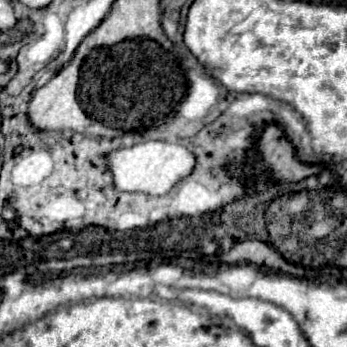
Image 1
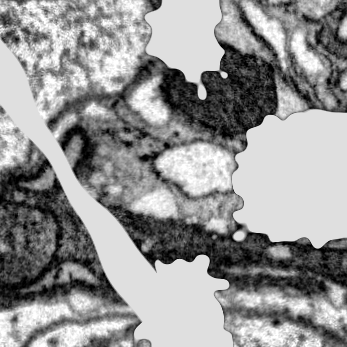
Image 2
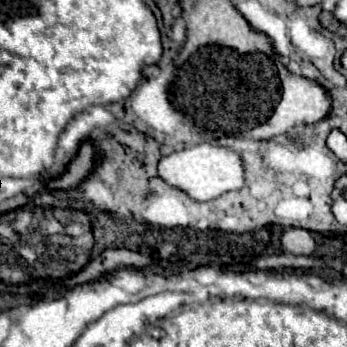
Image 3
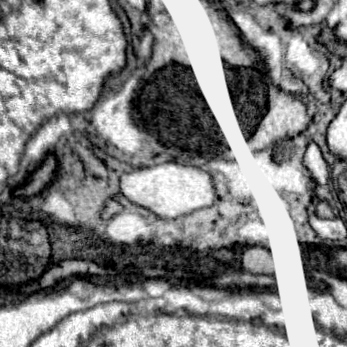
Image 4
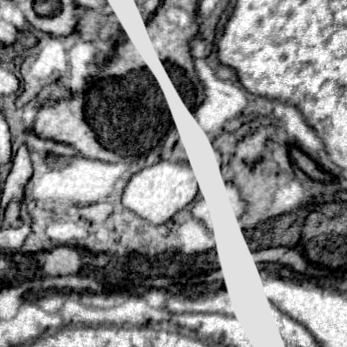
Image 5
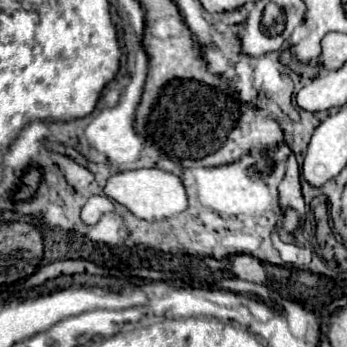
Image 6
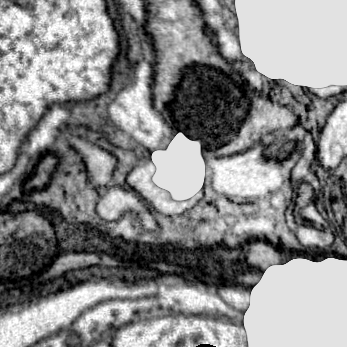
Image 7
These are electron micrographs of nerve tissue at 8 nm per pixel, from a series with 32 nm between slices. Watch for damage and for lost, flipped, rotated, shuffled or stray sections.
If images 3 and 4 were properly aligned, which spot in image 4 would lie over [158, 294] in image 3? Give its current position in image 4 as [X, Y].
[106, 304]

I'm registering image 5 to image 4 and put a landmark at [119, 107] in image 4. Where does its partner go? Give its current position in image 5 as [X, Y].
[218, 90]

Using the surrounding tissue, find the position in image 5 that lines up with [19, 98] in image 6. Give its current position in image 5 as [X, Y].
[318, 82]

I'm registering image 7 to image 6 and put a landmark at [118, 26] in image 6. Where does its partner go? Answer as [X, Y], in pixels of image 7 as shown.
[117, 13]

